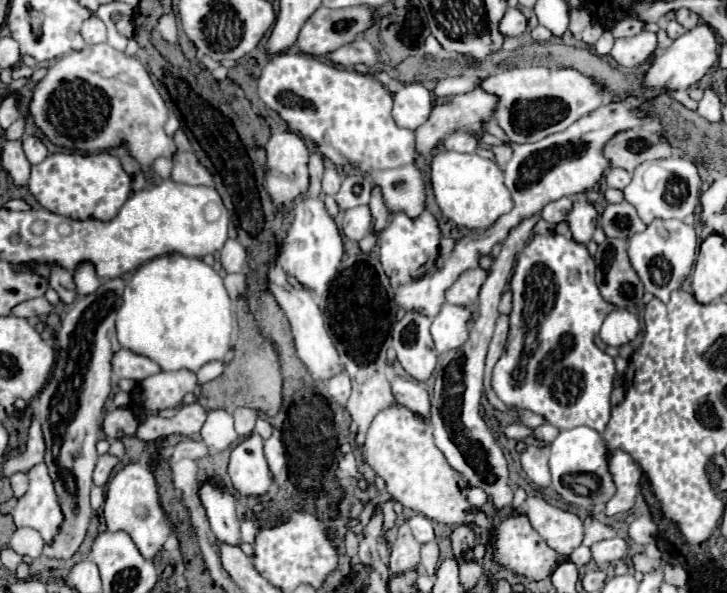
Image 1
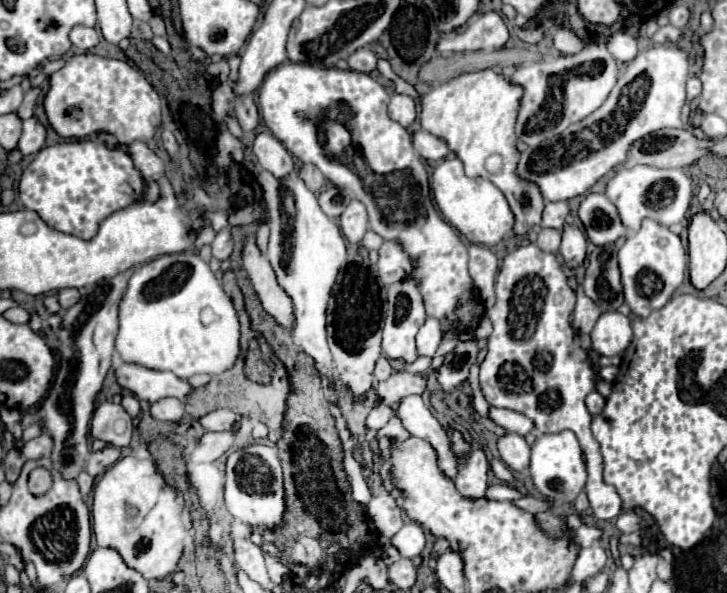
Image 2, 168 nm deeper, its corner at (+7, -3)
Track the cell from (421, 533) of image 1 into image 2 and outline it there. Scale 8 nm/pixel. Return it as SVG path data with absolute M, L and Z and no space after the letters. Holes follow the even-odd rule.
M405 523L397 535L391 537L391 545L399 549L403 557L415 557L423 551L425 547L425 533L419 523Z

